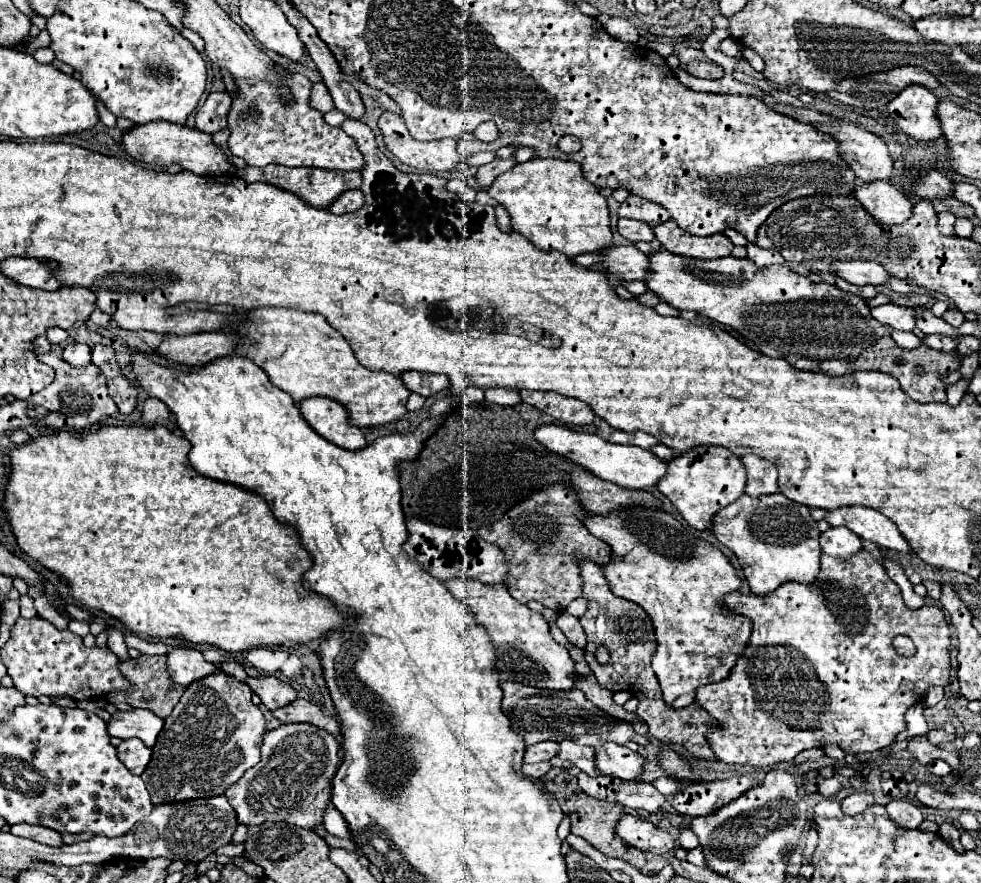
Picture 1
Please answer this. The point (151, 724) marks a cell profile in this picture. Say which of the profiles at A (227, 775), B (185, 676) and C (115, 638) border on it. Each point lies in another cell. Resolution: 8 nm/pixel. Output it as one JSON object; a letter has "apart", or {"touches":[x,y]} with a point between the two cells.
{"A":{"touches":[158,733]},"B":"apart","C":"apart"}

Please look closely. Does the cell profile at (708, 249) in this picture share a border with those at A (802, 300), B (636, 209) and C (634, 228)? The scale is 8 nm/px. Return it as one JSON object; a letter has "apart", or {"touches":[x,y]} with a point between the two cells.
{"A":{"touches":[693,257]},"B":{"touches":[661,223]},"C":{"touches":[653,232]}}

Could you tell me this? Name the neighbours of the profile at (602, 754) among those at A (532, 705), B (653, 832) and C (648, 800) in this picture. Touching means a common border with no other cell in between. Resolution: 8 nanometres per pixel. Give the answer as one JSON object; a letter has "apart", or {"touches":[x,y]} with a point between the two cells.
{"A":{"touches":[609,741]},"B":"apart","C":{"touches":[629,780]}}

